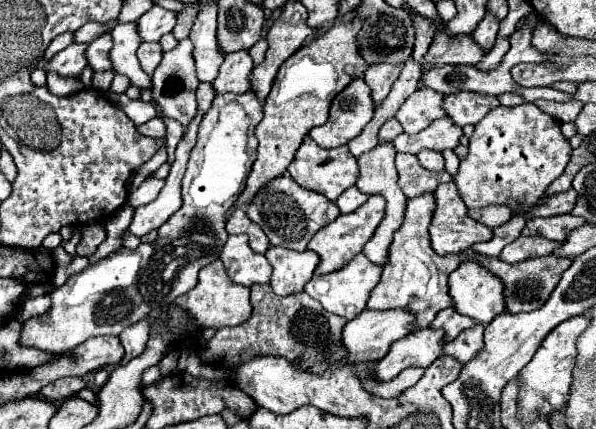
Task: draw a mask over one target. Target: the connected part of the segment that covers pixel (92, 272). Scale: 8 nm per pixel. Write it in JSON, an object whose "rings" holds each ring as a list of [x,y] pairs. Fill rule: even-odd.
{"rings":[[[252,90],[244,94],[218,94],[214,98],[210,110],[200,122],[198,142],[192,148],[188,170],[182,180],[184,204],[160,226],[156,242],[140,244],[138,250],[122,248],[120,252],[90,264],[82,272],[72,274],[62,286],[50,292],[50,310],[24,322],[20,346],[38,348],[48,354],[70,352],[92,336],[120,334],[120,330],[146,318],[152,308],[160,310],[196,286],[200,268],[220,256],[228,238],[228,232],[224,230],[226,212],[234,206],[248,178],[248,124],[220,124],[220,112],[230,102],[238,102],[242,108],[246,104],[260,104]],[[138,288],[144,288],[144,296]]]}

